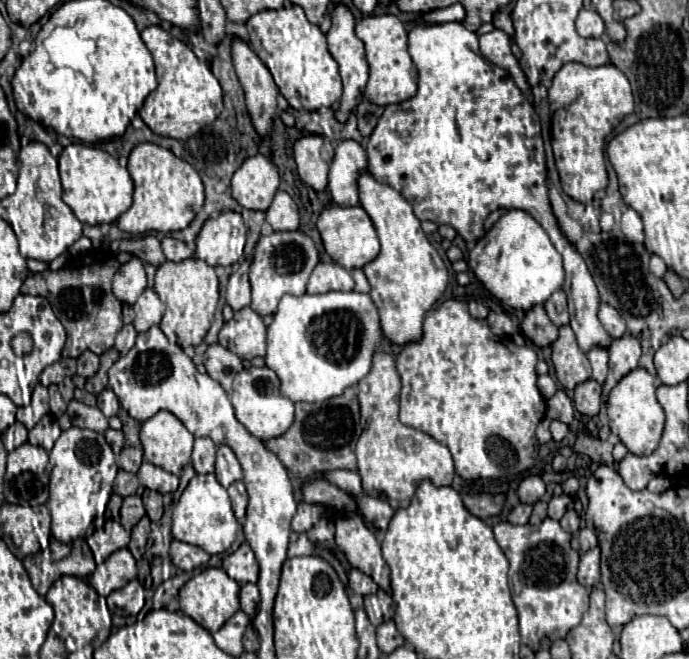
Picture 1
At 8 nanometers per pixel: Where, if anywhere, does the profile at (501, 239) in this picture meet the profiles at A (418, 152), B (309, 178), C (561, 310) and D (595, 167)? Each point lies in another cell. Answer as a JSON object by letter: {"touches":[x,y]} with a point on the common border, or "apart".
{"A":{"touches":[548,237]},"B":"apart","C":{"touches":[551,295]},"D":"apart"}

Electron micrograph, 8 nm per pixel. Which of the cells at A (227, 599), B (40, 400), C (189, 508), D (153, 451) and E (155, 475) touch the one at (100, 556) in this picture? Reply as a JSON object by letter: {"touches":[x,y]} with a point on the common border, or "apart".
{"A":"apart","B":"apart","C":"apart","D":"apart","E":"apart"}

